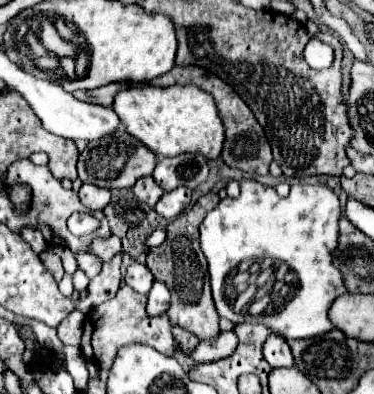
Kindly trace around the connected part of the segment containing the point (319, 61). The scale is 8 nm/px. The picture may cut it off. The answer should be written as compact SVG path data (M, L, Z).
M312 20L306 23L306 29L308 29L308 35L310 35L310 41L306 43L306 49L304 49L304 59L310 67L314 69L324 69L324 67L330 67L332 63L332 49L324 43L320 43L316 39L316 33L318 33L318 25Z

